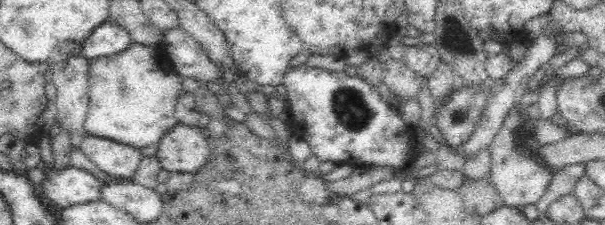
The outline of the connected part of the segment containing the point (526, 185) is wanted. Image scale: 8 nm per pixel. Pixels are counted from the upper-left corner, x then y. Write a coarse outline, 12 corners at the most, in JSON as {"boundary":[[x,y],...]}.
{"boundary":[[515,107],[489,147],[504,205],[537,205],[556,172],[513,147]]}

